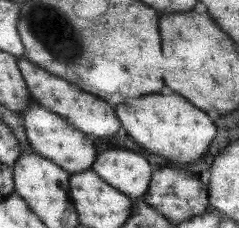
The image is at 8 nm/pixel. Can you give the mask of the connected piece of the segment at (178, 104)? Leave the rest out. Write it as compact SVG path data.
M141 96L135 100L125 100L121 104L117 104L115 114L123 126L123 130L137 142L141 144L145 150L149 150L155 156L163 156L167 160L175 160L175 162L185 162L191 164L197 158L201 158L213 136L215 136L215 126L213 122L205 116L205 112L197 110L195 106L191 106L185 98L181 96Z

